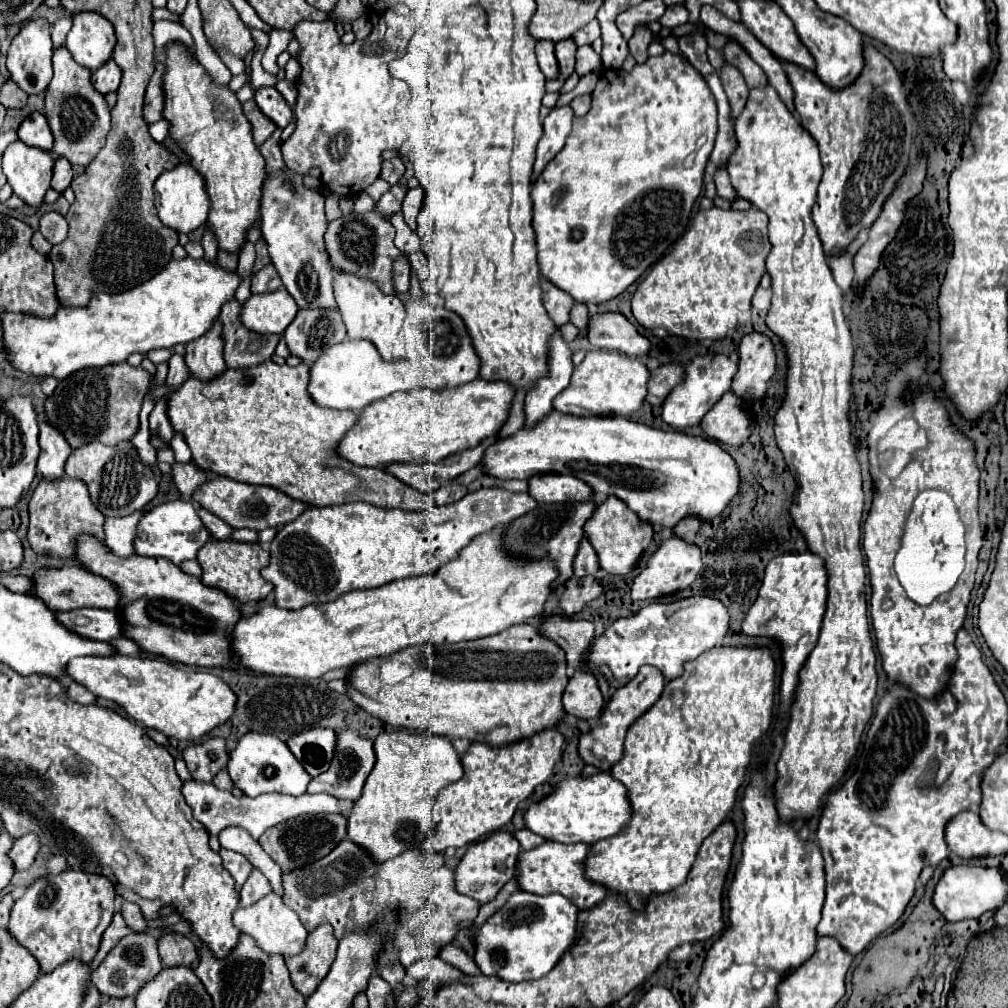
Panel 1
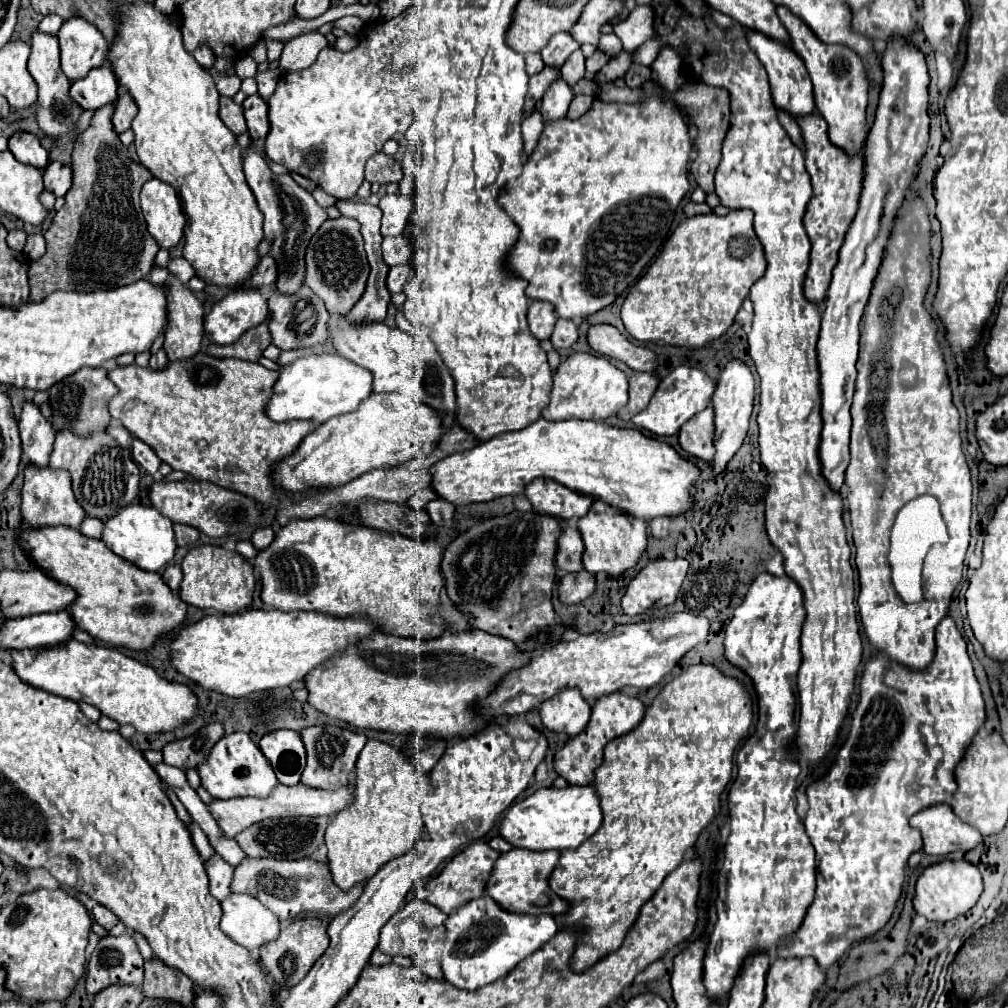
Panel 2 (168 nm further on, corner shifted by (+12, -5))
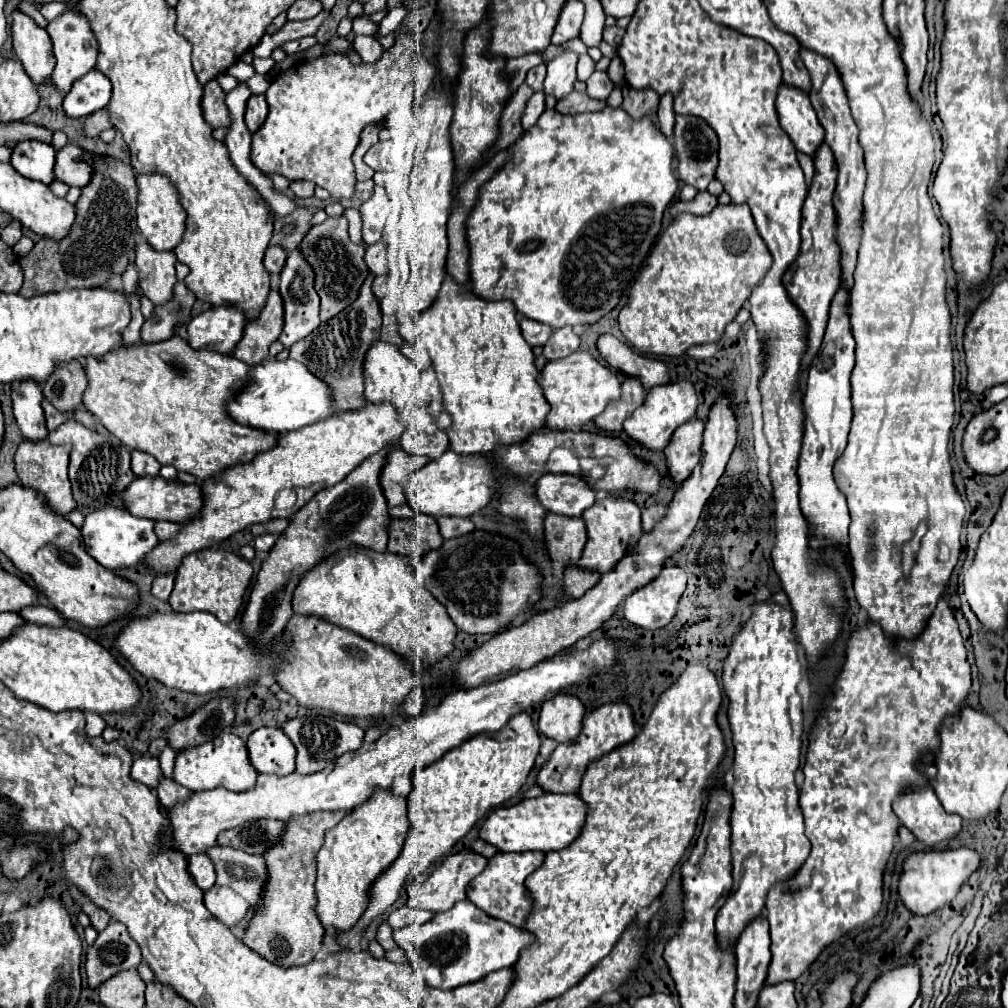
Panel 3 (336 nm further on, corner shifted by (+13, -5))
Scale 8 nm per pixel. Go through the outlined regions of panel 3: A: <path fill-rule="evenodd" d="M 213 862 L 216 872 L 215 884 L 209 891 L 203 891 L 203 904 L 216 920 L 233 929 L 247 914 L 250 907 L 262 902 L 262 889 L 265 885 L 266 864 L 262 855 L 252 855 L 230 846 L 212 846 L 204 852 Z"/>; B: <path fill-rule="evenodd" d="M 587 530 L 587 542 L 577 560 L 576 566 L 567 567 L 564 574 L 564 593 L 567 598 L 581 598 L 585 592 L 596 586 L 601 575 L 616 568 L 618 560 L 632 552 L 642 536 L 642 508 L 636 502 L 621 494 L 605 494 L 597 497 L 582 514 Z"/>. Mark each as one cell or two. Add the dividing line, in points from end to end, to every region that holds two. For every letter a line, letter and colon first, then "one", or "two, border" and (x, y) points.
A: two, border (215, 884), (230, 887), (250, 906)
B: two, border (576, 566), (584, 569), (593, 569), (602, 574)

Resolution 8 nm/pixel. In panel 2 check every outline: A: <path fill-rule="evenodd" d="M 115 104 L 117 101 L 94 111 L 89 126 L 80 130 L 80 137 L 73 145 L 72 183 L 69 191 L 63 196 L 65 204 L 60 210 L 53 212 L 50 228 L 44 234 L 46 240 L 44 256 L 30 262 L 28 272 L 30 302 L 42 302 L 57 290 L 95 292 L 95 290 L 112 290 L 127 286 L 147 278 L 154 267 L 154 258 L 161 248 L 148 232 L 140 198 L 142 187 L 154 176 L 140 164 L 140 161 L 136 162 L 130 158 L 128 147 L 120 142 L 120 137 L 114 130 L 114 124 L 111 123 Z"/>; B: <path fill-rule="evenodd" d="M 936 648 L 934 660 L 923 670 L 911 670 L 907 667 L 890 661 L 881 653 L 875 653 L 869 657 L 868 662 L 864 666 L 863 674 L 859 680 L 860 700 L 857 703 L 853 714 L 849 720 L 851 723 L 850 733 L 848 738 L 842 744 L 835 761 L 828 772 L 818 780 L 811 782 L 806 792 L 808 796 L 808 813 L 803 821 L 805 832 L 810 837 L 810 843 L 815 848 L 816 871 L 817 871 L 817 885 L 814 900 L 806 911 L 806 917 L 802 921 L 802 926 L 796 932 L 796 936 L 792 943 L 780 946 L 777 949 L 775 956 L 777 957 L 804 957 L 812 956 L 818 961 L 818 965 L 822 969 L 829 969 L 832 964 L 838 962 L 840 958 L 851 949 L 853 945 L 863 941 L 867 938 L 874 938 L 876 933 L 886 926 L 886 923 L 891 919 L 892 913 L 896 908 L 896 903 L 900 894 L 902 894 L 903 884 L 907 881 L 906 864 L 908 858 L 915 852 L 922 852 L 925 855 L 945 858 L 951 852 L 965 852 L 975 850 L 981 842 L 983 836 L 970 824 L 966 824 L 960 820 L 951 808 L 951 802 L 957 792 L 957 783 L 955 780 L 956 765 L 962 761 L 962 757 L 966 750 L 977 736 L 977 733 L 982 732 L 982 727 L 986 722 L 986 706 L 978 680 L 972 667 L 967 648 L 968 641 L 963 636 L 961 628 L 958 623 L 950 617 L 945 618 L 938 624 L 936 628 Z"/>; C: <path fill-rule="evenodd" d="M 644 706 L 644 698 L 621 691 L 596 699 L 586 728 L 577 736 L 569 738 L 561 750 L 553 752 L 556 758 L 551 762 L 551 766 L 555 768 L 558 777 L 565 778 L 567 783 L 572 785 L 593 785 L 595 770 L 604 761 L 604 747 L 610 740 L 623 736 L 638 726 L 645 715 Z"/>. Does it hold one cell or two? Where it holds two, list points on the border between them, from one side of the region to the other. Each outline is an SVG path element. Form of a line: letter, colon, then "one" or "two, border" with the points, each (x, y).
A: one
B: two, border (950, 805), (930, 805), (917, 811), (909, 819), (920, 832), (924, 853)
C: one

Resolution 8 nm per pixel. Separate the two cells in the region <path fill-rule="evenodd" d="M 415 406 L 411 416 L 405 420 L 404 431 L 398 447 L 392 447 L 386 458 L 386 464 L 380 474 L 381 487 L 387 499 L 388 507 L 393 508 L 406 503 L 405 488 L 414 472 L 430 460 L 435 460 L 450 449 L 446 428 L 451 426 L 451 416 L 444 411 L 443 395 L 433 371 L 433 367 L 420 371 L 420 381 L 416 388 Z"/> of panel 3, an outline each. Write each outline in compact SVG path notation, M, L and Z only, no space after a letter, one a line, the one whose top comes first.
M433 367L420 371L420 381L416 388L415 406L411 416L405 420L404 431L399 439L398 447L412 456L422 456L428 458L428 461L435 460L443 455L447 449L450 449L446 428L451 426L451 416L444 411L443 395L433 371Z
M392 447L380 474L381 487L388 507L393 508L406 503L407 481L426 462L428 462L428 458L412 456L401 447Z

